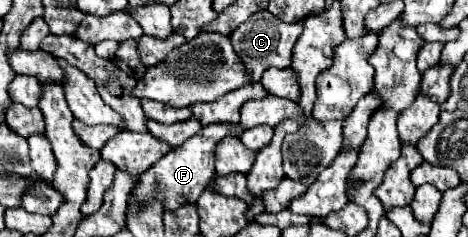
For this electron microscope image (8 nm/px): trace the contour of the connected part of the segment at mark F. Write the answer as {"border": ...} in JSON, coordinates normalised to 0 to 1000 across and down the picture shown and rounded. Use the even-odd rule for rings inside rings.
{"border":[[[451,519],[425,553],[425,570],[412,570],[391,603],[391,620],[365,629],[331,705],[323,705],[314,730],[301,738],[293,789],[280,806],[280,840],[293,857],[314,857],[327,831],[344,840],[344,865],[353,890],[374,890],[395,857],[417,857],[425,823],[442,797],[451,755],[459,747],[459,620],[481,578],[511,578],[519,570],[519,536],[511,519]]]}

